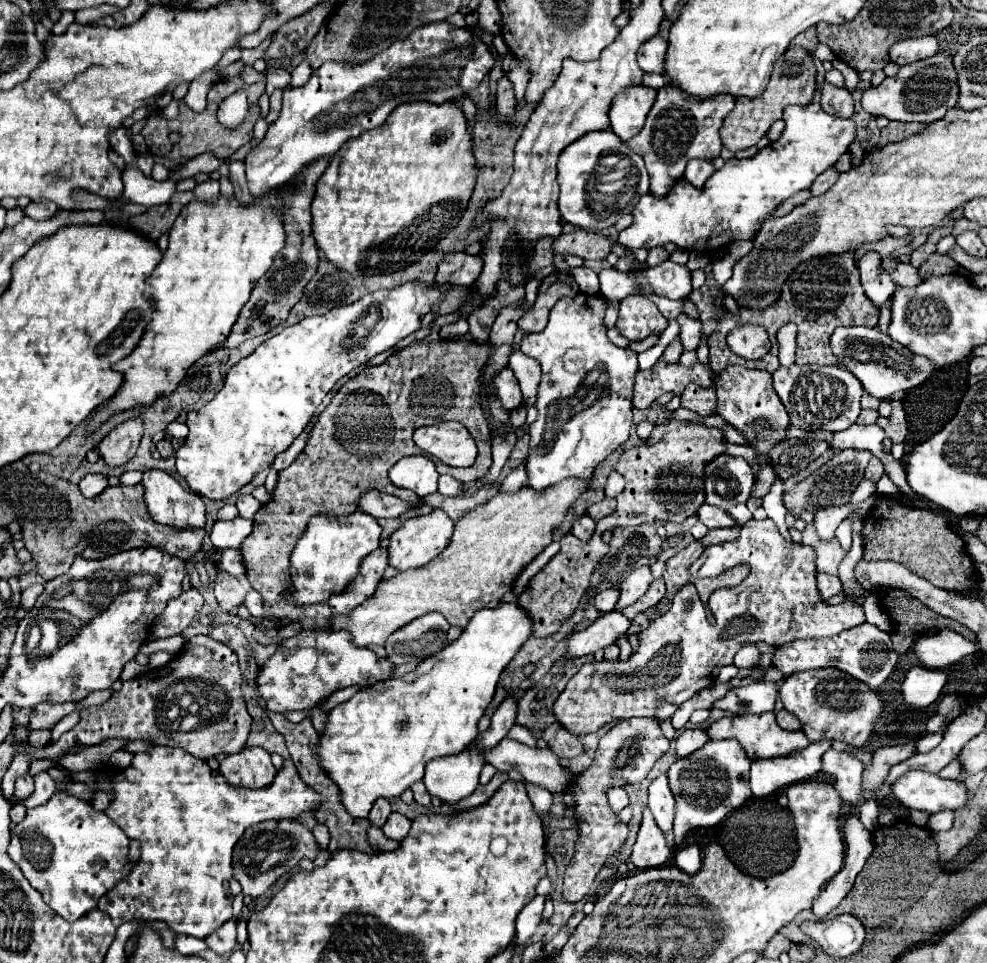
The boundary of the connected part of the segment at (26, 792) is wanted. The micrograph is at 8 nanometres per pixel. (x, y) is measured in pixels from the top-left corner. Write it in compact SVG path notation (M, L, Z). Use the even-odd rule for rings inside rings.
M30 774L22 776L16 780L16 788L14 788L14 798L20 798L20 800L26 800L30 794L34 792L34 780Z

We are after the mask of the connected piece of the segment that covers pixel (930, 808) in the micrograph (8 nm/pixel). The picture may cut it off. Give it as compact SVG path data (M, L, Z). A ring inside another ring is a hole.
M910 770L904 776L900 776L892 784L894 796L910 810L924 810L928 814L942 812L942 810L952 810L954 806L966 806L968 804L968 788L962 780L948 780L940 778L938 774L932 772L922 772L922 770Z

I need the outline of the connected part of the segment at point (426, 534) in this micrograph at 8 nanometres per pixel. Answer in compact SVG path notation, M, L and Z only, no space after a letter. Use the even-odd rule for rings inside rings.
M436 508L430 514L424 516L416 516L416 518L408 518L392 536L390 536L390 546L388 546L388 554L390 554L390 564L398 570L410 570L410 568L420 568L424 564L428 564L430 560L434 560L450 542L450 536L454 532L454 522L452 518Z

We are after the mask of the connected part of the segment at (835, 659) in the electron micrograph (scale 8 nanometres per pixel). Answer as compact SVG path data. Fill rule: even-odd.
M860 624L856 628L844 630L830 638L816 638L816 640L794 640L780 648L776 648L776 654L772 658L772 664L780 668L786 676L800 672L800 670L814 670L814 668L838 668L854 676L856 680L866 682L870 688L878 688L896 668L898 656L892 650L890 634L876 628L874 624Z

